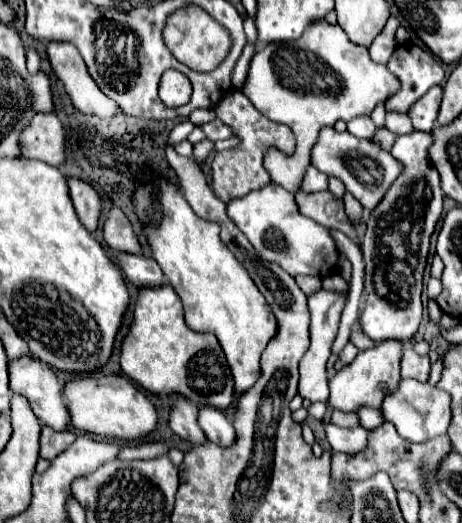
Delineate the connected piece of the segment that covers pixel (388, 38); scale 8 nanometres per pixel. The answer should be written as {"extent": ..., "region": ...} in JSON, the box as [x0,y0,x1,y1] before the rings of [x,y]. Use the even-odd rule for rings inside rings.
{"extent":[369,18,399,64],"region":[[[389,18],[383,32],[373,40],[371,48],[369,48],[369,54],[371,54],[371,60],[379,62],[379,64],[387,64],[387,60],[391,58],[391,54],[395,52],[395,30],[397,30],[399,22],[397,18]]]}

